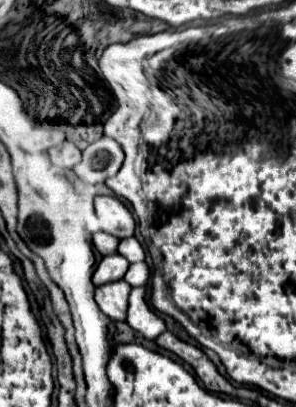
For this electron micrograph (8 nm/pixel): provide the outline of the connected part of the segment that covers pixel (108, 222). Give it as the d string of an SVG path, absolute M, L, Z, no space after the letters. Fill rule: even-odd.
M97 195L93 199L93 205L95 205L95 213L101 221L101 231L115 235L117 239L125 239L125 237L133 235L135 219L119 199L107 197L107 195Z

